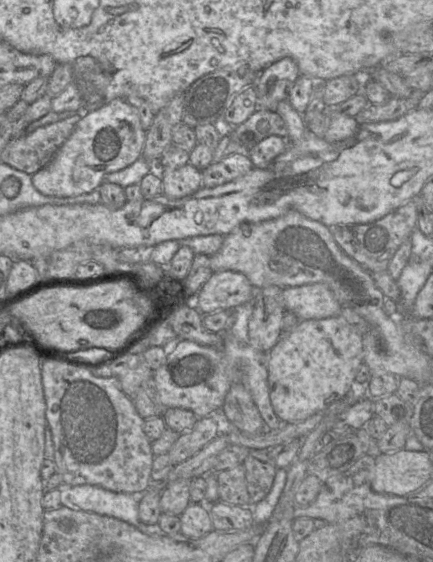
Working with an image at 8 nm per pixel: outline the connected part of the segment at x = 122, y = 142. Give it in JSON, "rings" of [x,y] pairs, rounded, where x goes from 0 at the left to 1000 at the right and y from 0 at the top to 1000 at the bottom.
{"rings":[[[284,174],[263,176],[215,198],[194,198],[164,240],[122,283],[74,311],[76,331],[106,349],[169,351],[208,343],[229,335],[245,310],[296,297],[328,276],[337,235],[326,222],[316,196]]]}

